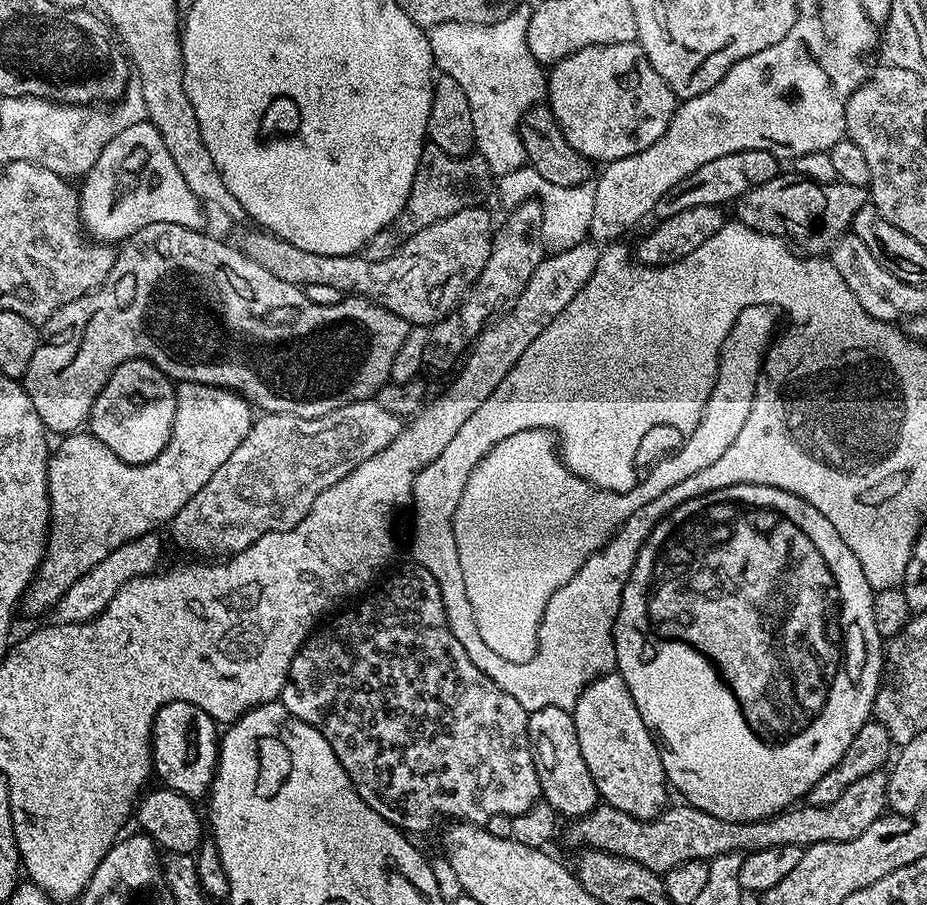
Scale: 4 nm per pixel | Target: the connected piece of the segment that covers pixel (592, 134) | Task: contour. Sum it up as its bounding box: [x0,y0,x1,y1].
[547,42,677,162]

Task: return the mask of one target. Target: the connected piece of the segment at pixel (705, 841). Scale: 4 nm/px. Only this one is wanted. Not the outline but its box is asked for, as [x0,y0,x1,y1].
[568,770,888,874]

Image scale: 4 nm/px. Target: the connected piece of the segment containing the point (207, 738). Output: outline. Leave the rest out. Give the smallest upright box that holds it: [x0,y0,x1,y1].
[152,700,220,802]

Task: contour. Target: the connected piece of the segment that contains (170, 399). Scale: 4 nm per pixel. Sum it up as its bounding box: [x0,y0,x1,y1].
[86,360,177,464]

